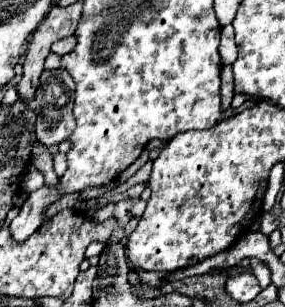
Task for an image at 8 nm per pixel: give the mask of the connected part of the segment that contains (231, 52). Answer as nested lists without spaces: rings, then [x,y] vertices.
[[[231,25],[221,29],[219,53],[221,53],[223,63],[233,63],[237,59],[237,47],[235,47],[235,41],[233,41],[233,27]]]

